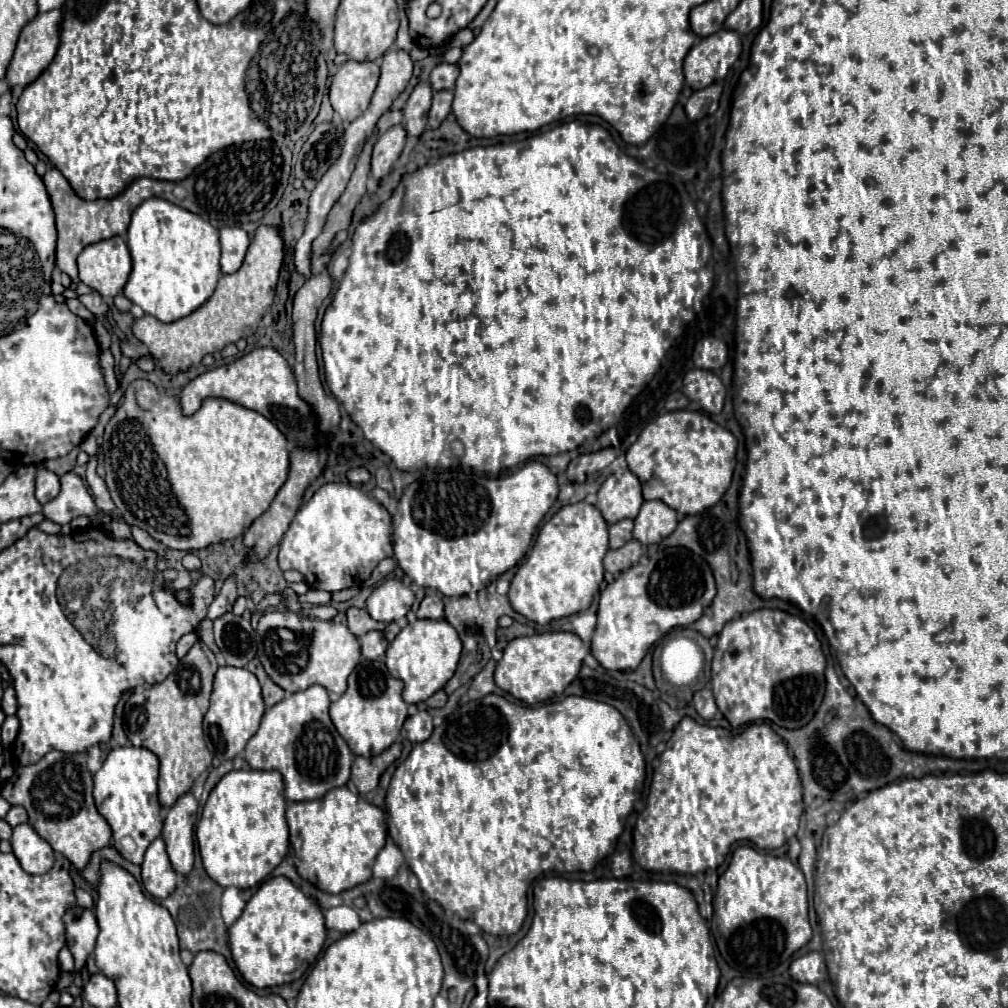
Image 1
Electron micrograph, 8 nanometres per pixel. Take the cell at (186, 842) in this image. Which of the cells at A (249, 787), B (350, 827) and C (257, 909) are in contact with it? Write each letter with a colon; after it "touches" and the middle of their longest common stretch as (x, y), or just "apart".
A: touches (195, 829)
B: apart
C: apart

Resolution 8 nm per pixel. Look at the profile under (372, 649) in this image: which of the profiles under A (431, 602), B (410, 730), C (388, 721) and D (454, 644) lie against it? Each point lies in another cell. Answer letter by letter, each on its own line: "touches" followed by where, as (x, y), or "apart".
A: apart
B: apart
C: touches (372, 660)
D: touches (386, 649)

